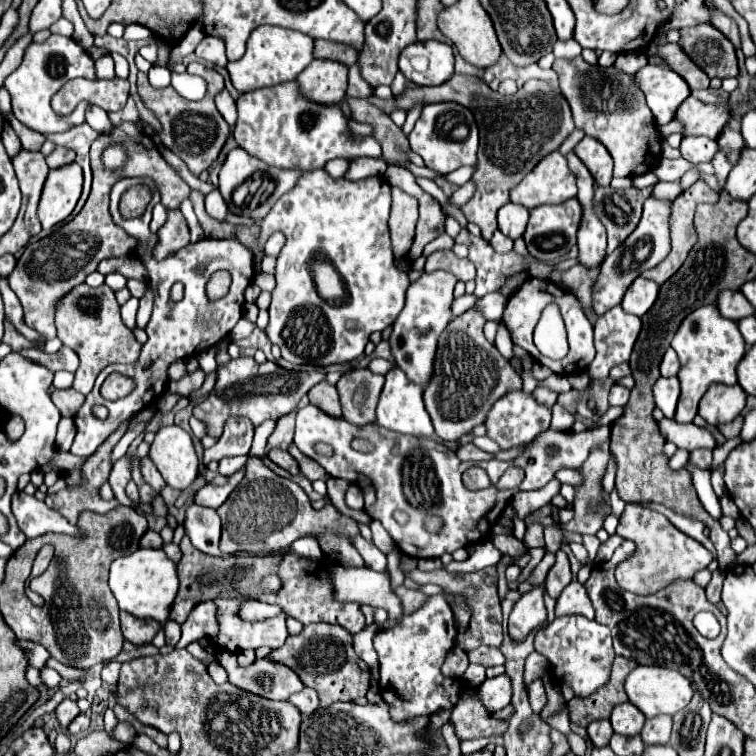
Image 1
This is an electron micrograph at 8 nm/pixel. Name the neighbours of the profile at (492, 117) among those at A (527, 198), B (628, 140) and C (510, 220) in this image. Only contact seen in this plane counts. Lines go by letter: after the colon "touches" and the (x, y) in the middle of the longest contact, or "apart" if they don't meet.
A: touches (529, 172)
B: touches (570, 110)
C: touches (497, 214)

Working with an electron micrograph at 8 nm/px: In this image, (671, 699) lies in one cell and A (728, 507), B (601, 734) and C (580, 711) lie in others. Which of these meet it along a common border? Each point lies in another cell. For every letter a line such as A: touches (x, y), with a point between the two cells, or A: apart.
A: apart
B: apart
C: touches (625, 680)

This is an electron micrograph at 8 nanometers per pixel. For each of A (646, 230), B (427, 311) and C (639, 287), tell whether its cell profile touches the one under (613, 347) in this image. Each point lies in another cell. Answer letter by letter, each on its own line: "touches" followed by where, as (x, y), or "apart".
A: touches (609, 309)
B: apart
C: touches (629, 312)

